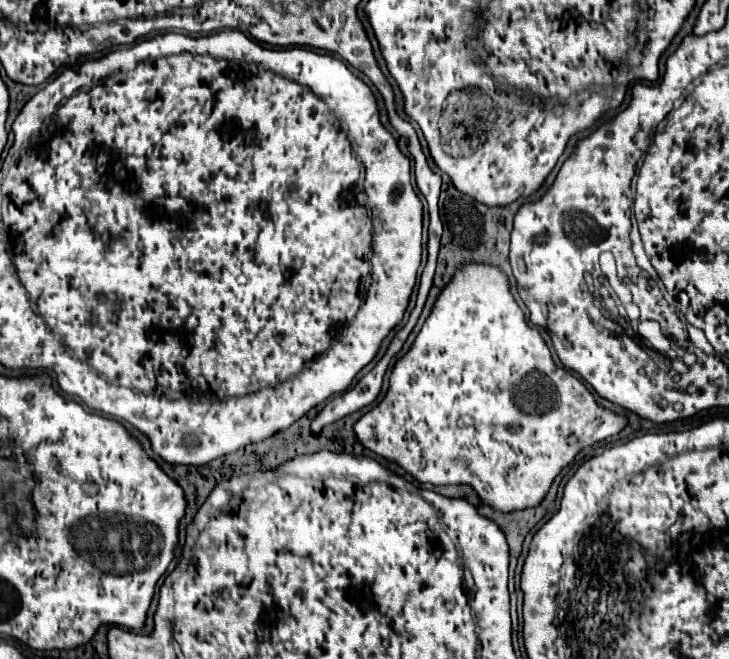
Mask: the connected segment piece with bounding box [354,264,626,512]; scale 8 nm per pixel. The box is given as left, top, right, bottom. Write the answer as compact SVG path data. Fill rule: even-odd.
M470 264L470 266L462 268L462 270L458 270L454 274L454 278L450 280L450 284L440 292L430 318L422 326L422 336L420 334L416 336L414 346L410 348L410 352L406 356L402 356L398 360L398 364L394 366L392 376L390 376L390 388L388 388L384 400L378 406L374 406L374 410L366 412L354 424L354 432L356 432L358 440L364 444L364 448L376 452L378 456L382 456L386 460L398 462L406 472L410 472L422 484L428 484L428 482L434 484L434 486L470 484L478 492L478 496L488 506L492 506L494 510L514 512L514 510L524 510L524 508L538 506L542 502L542 498L546 496L546 492L550 490L554 478L562 472L564 466L568 466L574 460L574 456L582 448L592 446L592 444L596 444L596 442L600 442L600 440L604 440L608 436L616 436L624 426L626 426L624 416L618 416L612 410L604 410L602 406L598 406L594 396L588 392L588 388L578 378L574 378L570 372L566 372L562 368L556 368L548 346L540 338L540 332L534 330L524 320L522 310L514 302L514 298L510 294L510 288L508 288L506 274L502 270L498 270L498 268L492 268L492 266Z

